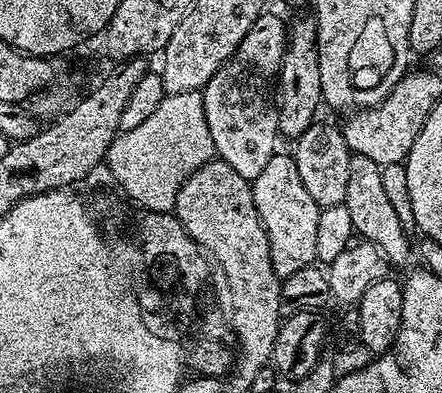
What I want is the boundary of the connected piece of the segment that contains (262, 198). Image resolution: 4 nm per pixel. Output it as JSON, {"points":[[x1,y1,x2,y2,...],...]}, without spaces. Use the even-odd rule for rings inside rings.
{"points":[[276,153,266,162,265,169,251,183,253,205,269,237,269,257,273,261,273,273,281,281,297,269,305,269,316,262,317,217,320,208,313,197,301,185,301,173,297,173,294,154]]}

